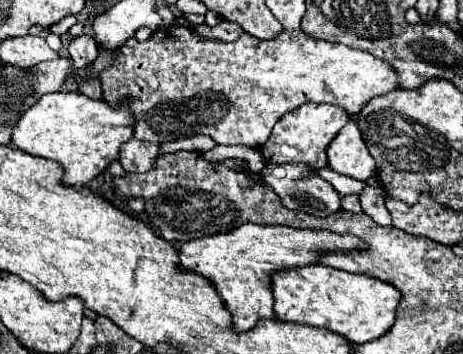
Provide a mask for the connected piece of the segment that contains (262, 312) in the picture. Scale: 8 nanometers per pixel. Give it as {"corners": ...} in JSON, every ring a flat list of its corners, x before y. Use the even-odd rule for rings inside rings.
{"corners":[[241,224,239,228,215,236,191,240,181,248,181,266,193,270,217,286,227,310,233,314,235,330,251,330,263,318,275,318,273,312,273,272,297,266,319,264,323,252,363,252,367,244,351,234,335,234,331,230,301,230,289,226]]}

